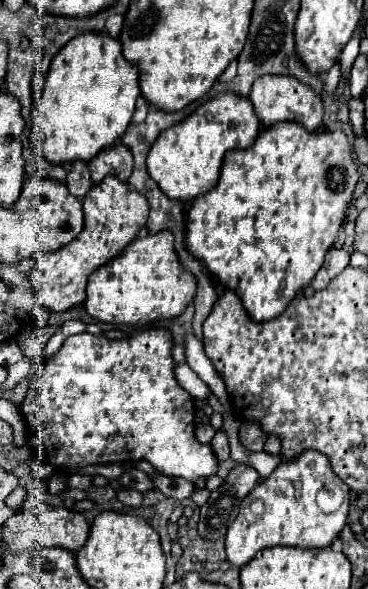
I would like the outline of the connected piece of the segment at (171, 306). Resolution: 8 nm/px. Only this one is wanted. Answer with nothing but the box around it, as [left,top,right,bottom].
[86,232,196,324]

